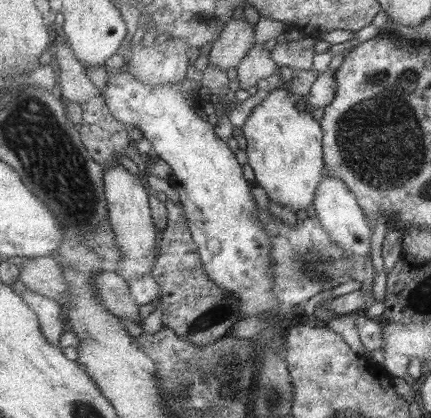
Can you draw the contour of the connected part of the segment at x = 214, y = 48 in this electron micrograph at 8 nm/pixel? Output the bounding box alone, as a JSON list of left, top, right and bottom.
[209,18,253,72]

